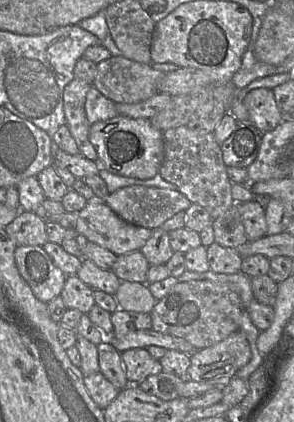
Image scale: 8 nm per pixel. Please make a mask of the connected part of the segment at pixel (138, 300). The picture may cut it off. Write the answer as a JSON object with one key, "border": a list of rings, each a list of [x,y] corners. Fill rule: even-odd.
{"border":[[[121,281],[114,298],[119,308],[131,314],[150,314],[157,302],[147,284],[131,281]]]}

